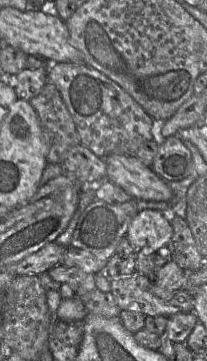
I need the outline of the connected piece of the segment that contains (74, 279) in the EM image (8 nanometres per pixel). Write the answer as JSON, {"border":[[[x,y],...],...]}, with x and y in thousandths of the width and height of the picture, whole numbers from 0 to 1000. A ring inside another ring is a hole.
{"border":[[[285,729],[232,751],[256,778],[324,784],[362,820],[401,834],[440,870],[512,881],[575,881],[589,856],[536,809],[507,812],[464,789],[464,762],[415,756],[377,740],[329,740]]]}

